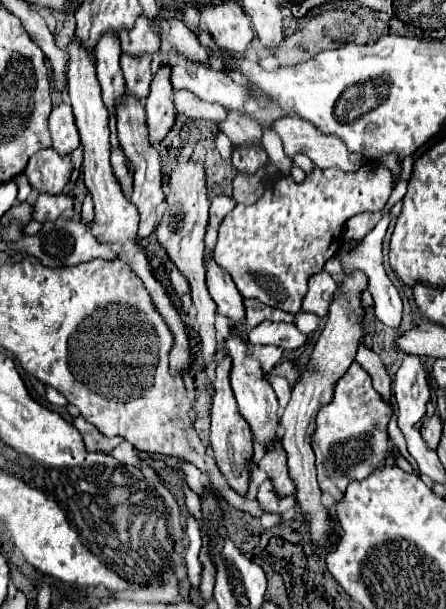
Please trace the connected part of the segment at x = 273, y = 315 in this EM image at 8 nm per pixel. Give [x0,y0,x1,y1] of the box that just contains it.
[243,299,293,327]

